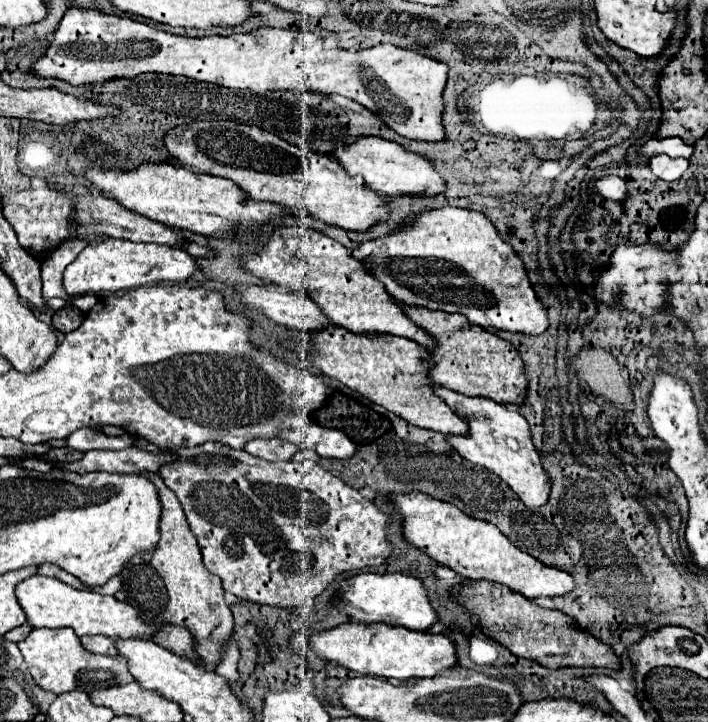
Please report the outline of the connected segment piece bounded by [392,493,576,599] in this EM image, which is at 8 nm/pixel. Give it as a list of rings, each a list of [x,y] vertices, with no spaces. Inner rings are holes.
[[[424,493],[392,495],[392,503],[404,517],[404,537],[418,549],[424,549],[434,561],[450,567],[466,579],[502,583],[528,599],[560,597],[576,589],[574,577],[570,573],[540,563],[532,555],[512,545],[498,527],[488,521],[478,521],[464,515],[456,505],[432,499]]]

